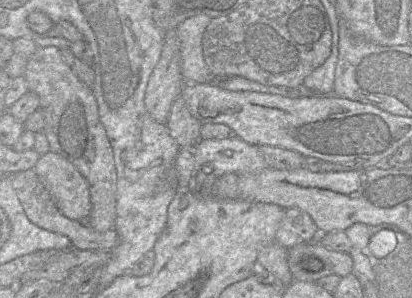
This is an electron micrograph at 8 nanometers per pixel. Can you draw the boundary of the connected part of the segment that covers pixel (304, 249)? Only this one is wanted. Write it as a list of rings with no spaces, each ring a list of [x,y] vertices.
[[[317,240],[288,248],[287,261],[294,279],[307,282],[329,275],[344,277],[352,273],[353,268],[349,253],[331,250]]]

